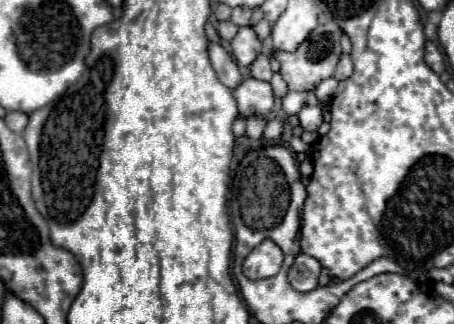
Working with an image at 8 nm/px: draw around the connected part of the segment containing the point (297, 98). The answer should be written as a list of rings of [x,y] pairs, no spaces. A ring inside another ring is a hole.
[[[289,91],[283,97],[283,109],[289,115],[297,115],[301,111],[301,107],[305,107],[305,105],[317,105],[317,103],[319,103],[319,99],[315,97],[313,91]]]

